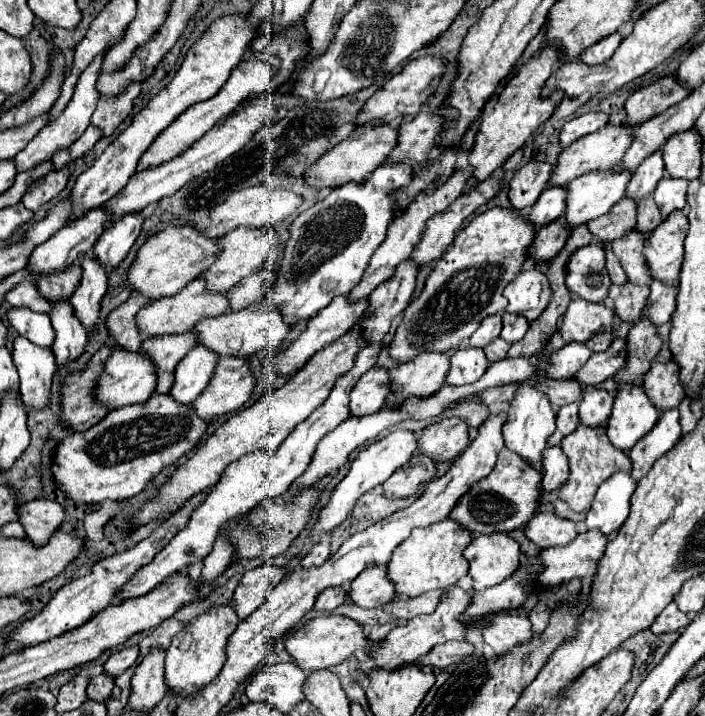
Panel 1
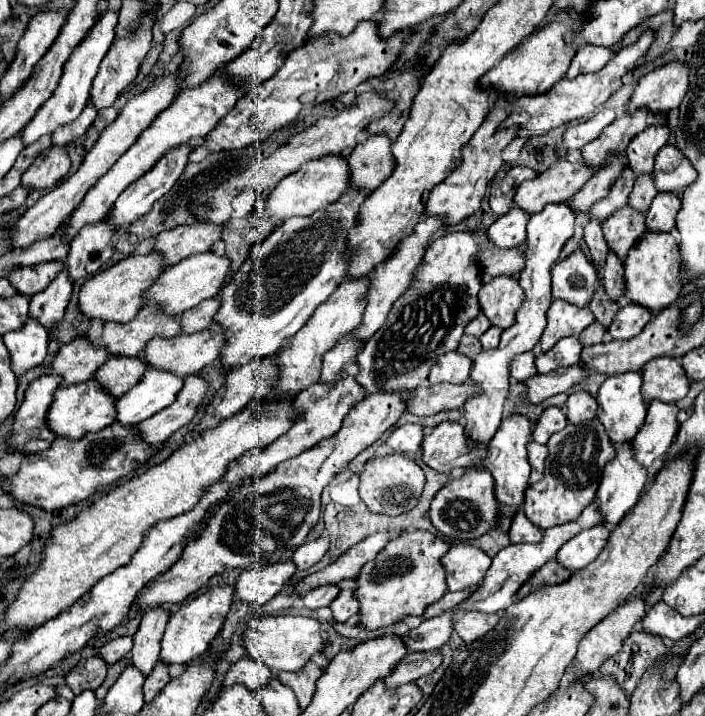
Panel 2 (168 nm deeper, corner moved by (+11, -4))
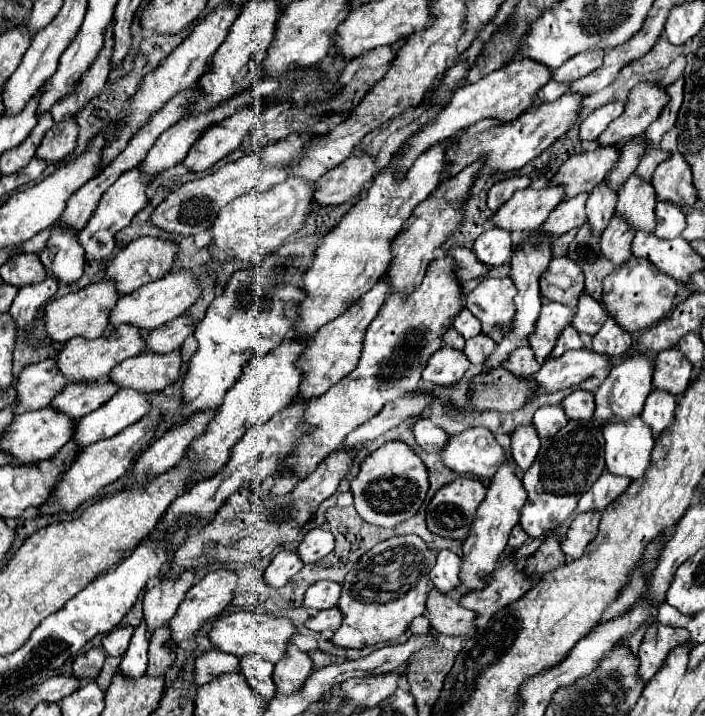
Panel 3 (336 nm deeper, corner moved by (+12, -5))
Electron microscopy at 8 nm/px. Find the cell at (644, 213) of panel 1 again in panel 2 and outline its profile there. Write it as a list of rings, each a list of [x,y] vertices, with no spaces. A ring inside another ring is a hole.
[[[641,175],[641,179],[635,179],[635,187],[629,195],[629,207],[639,211],[639,213],[647,213],[649,203],[653,201],[653,197],[657,195],[657,189],[653,185],[653,177],[651,175]]]

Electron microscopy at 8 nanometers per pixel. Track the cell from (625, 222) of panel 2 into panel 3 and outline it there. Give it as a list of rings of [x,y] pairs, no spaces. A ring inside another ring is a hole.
[[[636,172],[628,176],[622,188],[618,188],[616,212],[636,226],[636,230],[654,232],[654,206],[656,196],[652,184],[640,178]]]

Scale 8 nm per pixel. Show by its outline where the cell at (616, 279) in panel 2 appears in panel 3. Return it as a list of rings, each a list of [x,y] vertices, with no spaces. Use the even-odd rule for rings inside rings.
[[[616,212],[612,214],[604,236],[602,236],[602,252],[608,260],[612,260],[616,266],[624,264],[632,254],[630,254],[630,244],[634,238],[636,230]]]

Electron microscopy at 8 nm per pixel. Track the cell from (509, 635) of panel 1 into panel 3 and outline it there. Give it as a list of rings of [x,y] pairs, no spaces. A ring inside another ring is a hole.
[[[438,588],[430,590],[426,600],[426,612],[430,618],[430,628],[440,634],[470,634],[474,628],[474,612],[460,606],[450,594],[438,592]]]

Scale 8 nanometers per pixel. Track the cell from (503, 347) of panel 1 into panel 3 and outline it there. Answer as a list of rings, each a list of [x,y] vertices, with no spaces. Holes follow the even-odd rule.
[[[448,328],[442,338],[444,338],[444,344],[446,344],[446,346],[452,346],[452,348],[456,348],[456,350],[462,350],[462,348],[464,348],[464,342],[466,342],[454,328]]]

